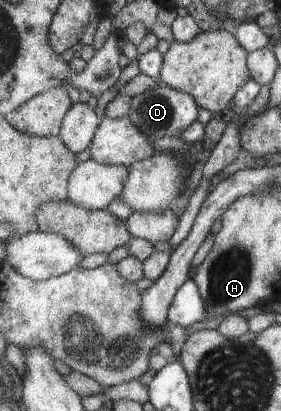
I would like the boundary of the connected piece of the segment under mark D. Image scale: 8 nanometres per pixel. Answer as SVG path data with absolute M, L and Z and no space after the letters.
M160 81L147 92L131 96L129 115L150 139L155 140L160 137L181 137L181 131L197 120L198 110L196 100L189 93L175 90Z

